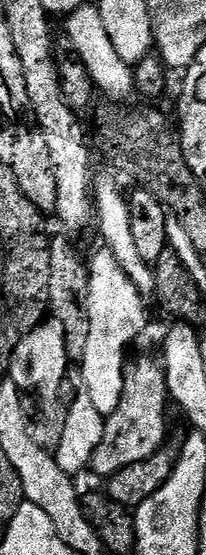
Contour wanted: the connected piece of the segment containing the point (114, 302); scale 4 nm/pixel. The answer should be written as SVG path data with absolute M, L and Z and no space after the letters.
M111 254L91 257L88 271L88 309L90 310L90 338L86 338L84 356L80 361L84 390L90 394L91 402L105 418L112 416L121 405L122 392L125 390L127 358L124 354L128 347L140 336L140 331L148 324L148 312L144 309L145 297L136 289L134 282L122 270L122 266Z

